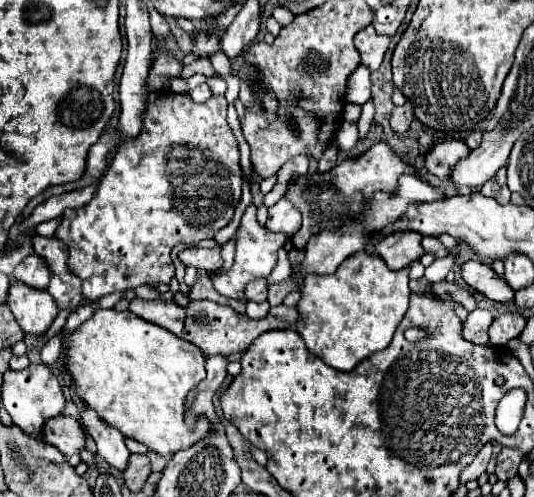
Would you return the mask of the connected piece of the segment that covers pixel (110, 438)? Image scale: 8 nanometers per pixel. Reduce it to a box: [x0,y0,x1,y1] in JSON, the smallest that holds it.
[81,408,131,472]

